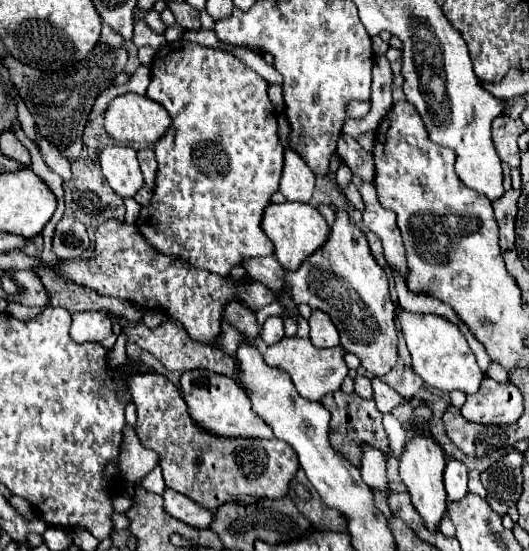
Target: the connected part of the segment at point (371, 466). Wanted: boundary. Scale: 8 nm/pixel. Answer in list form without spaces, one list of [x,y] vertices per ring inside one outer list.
[[[361,444],[361,478],[371,488],[381,488],[383,494],[387,494],[387,476],[385,476],[385,452],[379,452],[379,448],[371,448],[369,444]]]

